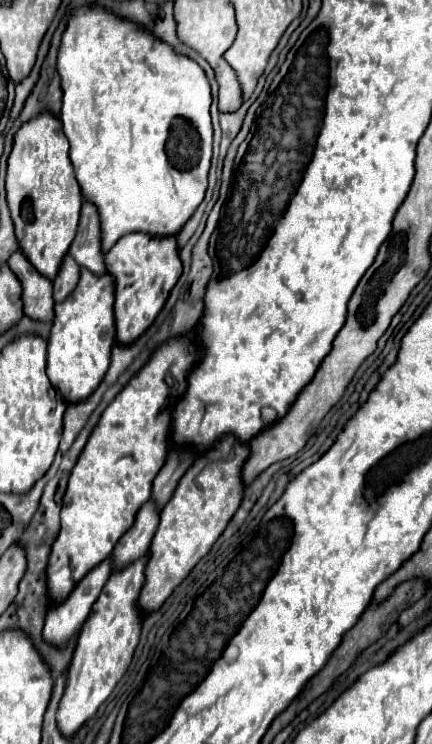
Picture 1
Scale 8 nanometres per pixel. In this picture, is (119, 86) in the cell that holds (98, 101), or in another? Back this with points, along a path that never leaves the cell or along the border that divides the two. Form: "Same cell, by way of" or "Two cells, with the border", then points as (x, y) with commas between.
Same cell, by way of (112, 98)

